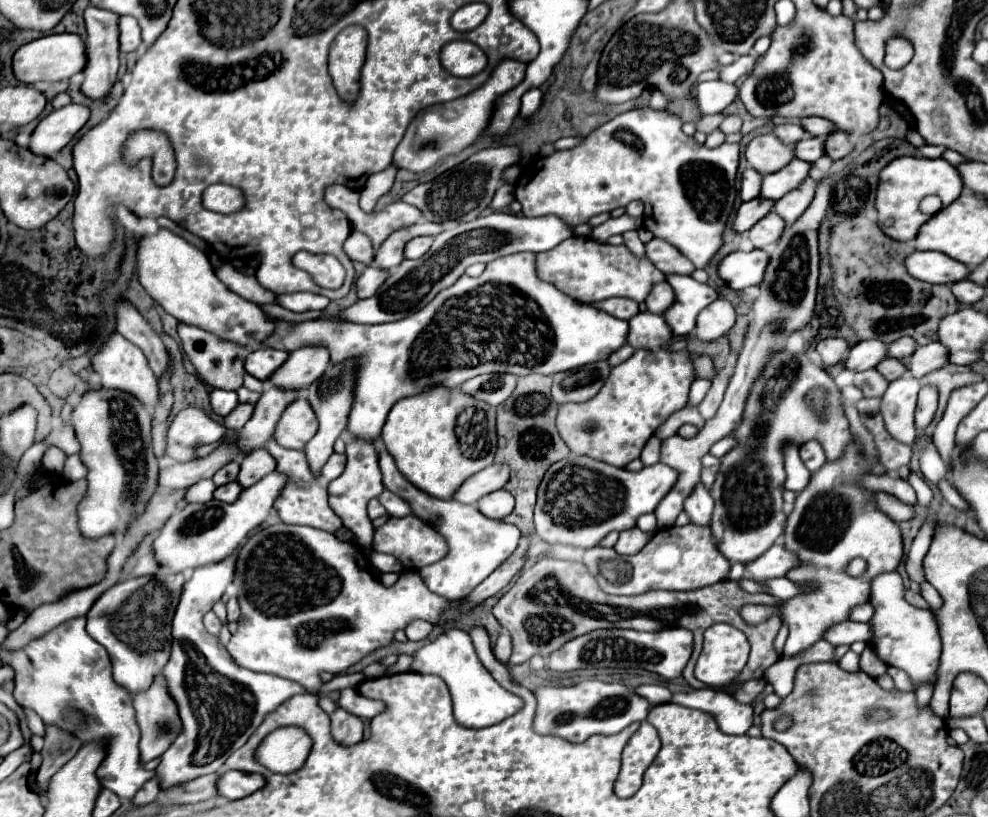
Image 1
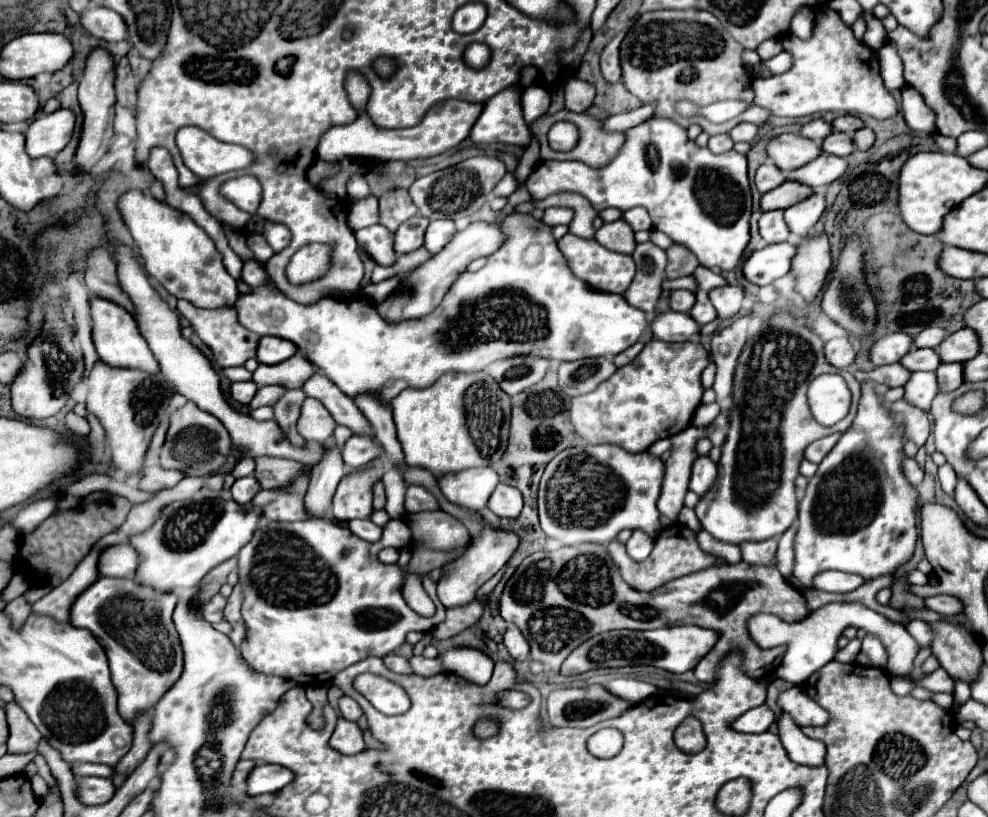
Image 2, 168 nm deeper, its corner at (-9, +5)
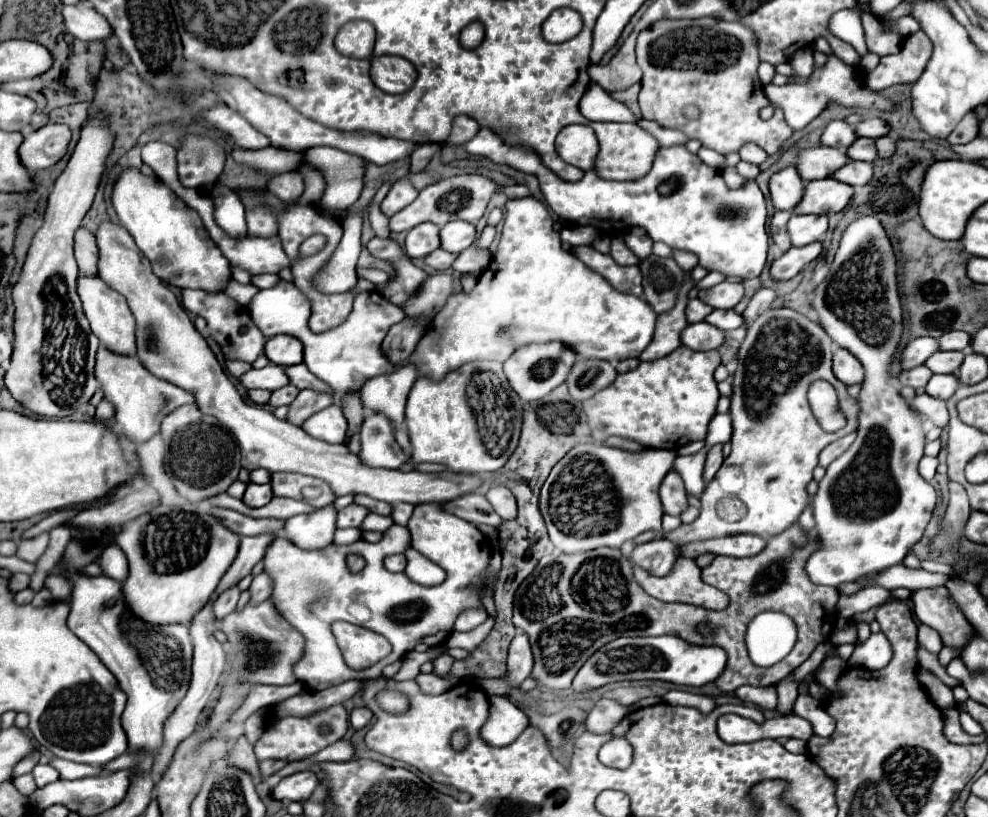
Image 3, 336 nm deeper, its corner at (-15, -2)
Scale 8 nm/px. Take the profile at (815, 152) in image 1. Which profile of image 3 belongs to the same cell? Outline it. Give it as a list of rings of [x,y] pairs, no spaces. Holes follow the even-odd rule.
[[[859,137],[855,141],[855,145],[851,145],[847,149],[847,155],[851,159],[859,159],[859,161],[875,161],[877,159],[877,149],[875,149],[875,139],[867,139],[867,137]]]

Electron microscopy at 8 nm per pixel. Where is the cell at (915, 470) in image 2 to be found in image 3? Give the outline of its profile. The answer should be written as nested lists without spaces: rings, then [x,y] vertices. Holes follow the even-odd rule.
[[[923,457],[921,463],[919,463],[919,473],[925,481],[931,481],[935,477],[935,469],[939,465],[939,459],[937,457]]]

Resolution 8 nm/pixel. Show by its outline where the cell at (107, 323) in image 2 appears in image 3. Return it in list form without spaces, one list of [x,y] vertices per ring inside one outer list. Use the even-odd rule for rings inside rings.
[[[79,275],[77,293],[81,297],[83,311],[91,323],[91,329],[99,337],[101,345],[107,345],[107,349],[115,349],[115,353],[135,353],[135,319],[131,317],[131,311],[127,309],[123,297],[97,275]]]

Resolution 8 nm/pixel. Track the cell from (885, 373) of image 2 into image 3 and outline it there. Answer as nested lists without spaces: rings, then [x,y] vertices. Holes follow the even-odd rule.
[[[921,365],[921,367],[915,367],[915,369],[903,371],[901,377],[899,377],[899,381],[903,385],[909,385],[913,389],[919,389],[919,387],[925,387],[927,385],[927,381],[931,379],[931,375],[933,375],[933,371],[929,367],[925,367],[925,365]]]

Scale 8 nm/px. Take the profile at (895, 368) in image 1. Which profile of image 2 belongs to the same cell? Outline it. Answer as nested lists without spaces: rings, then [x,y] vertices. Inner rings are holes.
[[[911,348],[901,360],[901,366],[905,366],[909,372],[917,372],[917,370],[937,370],[937,366],[941,364],[937,358],[937,352],[933,348]]]

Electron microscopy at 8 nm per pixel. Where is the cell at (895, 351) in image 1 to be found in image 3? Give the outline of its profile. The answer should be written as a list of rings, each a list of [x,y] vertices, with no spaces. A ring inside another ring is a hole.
[[[949,331],[939,337],[939,347],[943,351],[965,351],[971,345],[971,335],[965,331]]]

